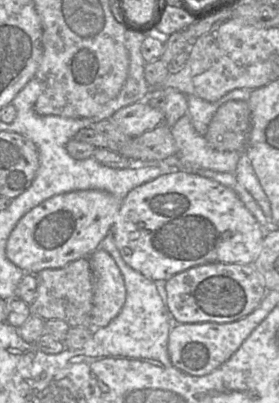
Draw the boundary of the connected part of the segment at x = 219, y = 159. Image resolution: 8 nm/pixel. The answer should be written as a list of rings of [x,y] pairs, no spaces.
[[[188,114],[176,121],[171,132],[177,145],[177,156],[184,166],[235,173],[242,152],[212,148],[205,137],[195,130]]]

